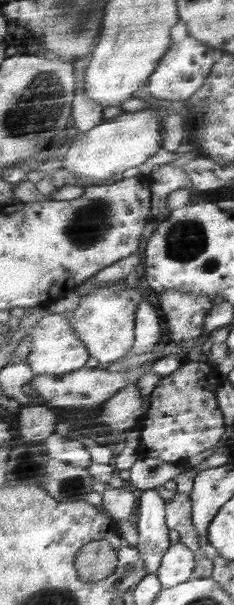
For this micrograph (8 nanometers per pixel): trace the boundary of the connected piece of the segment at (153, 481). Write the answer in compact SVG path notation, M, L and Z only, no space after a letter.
M157 457L140 458L132 468L130 483L133 488L143 491L154 490L168 481L176 480L185 469Z

